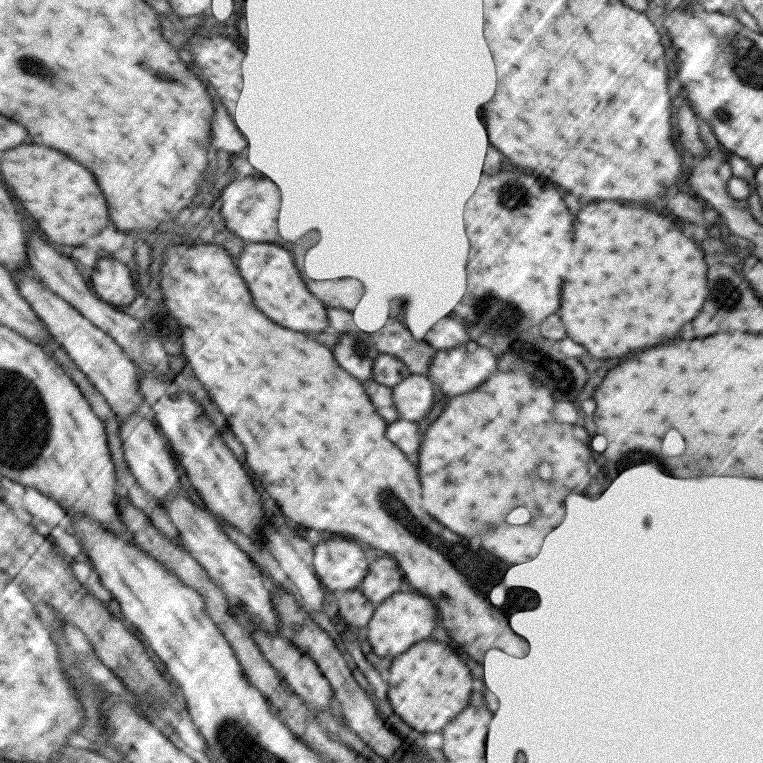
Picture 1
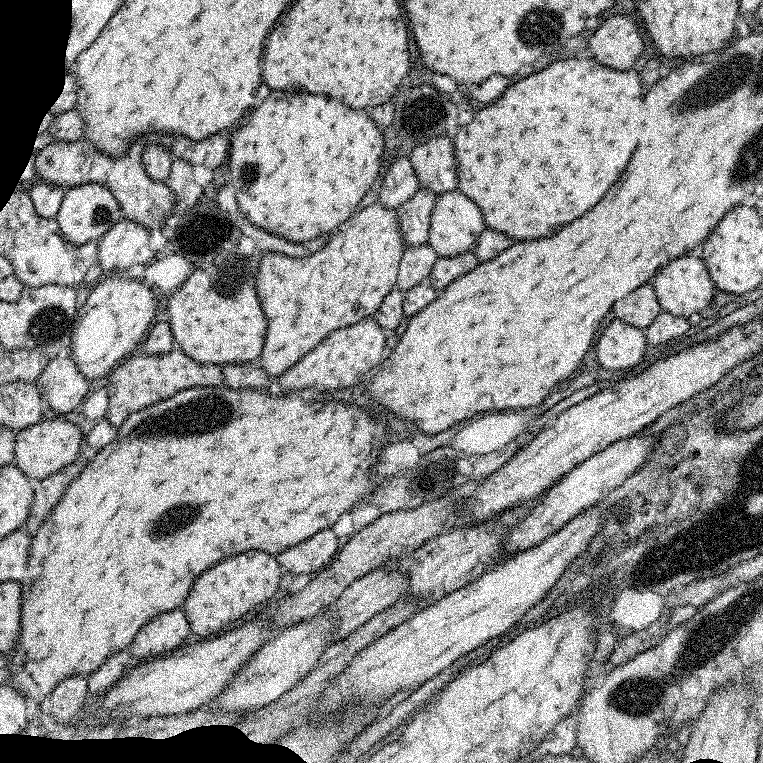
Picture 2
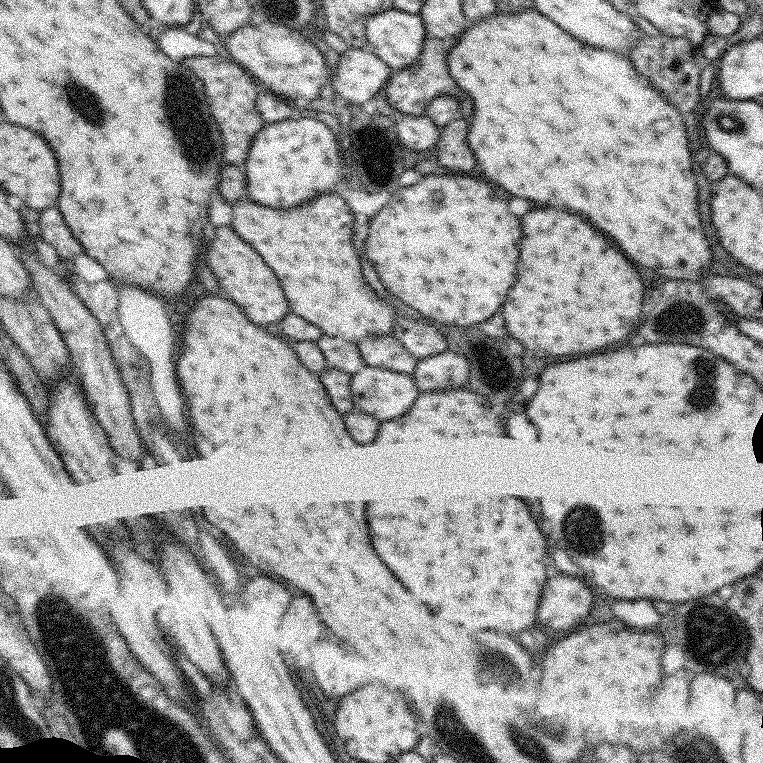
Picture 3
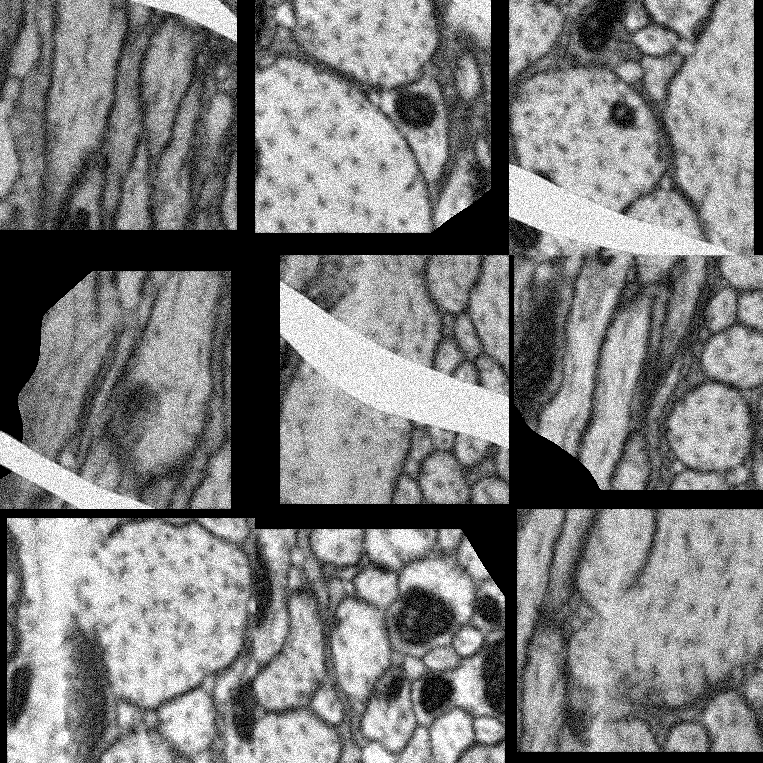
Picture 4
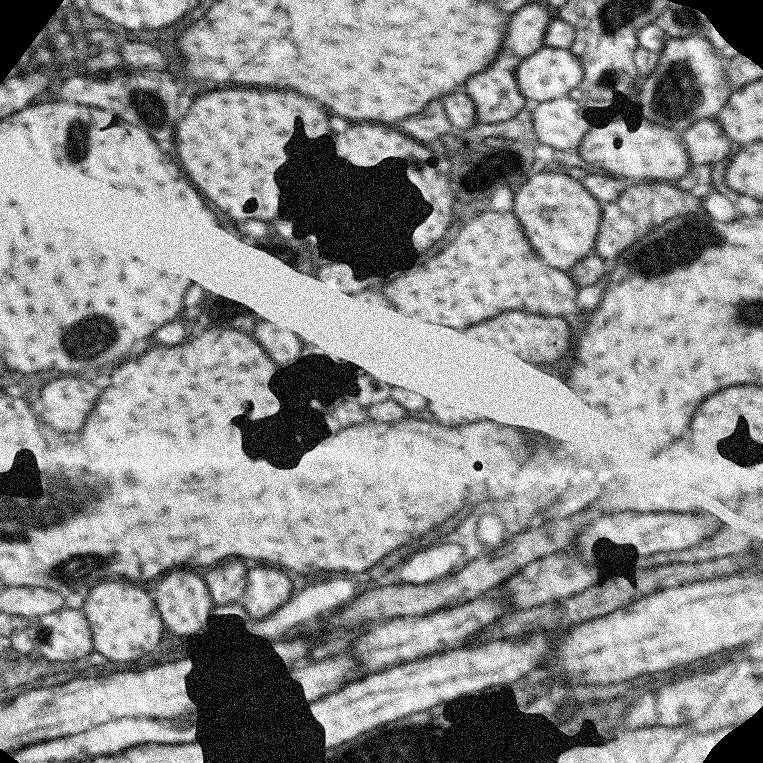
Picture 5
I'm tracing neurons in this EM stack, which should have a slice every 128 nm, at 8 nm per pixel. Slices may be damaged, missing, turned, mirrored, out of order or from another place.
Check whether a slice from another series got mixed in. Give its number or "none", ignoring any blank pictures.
none

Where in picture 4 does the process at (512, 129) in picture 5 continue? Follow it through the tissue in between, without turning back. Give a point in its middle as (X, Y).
(416, 757)

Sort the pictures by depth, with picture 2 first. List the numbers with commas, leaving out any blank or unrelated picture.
2, 3, 5, 4, 1

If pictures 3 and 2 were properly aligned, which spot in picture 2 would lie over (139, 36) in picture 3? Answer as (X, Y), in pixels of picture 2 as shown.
(86, 480)

